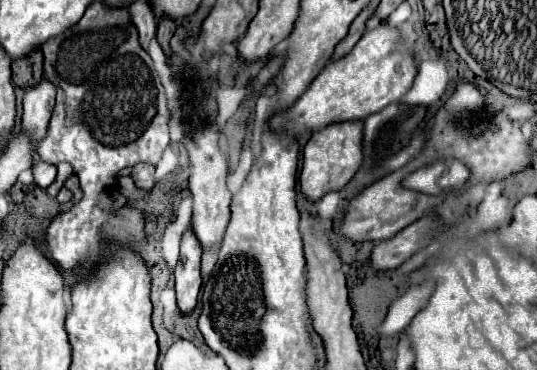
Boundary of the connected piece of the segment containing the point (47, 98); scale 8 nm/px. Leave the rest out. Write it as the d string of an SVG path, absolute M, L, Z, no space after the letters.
M44 76L36 86L28 88L24 94L22 128L36 142L42 140L46 134L46 126L48 126L48 120L50 120L52 110L54 110L54 98L56 98L54 84L46 82Z

